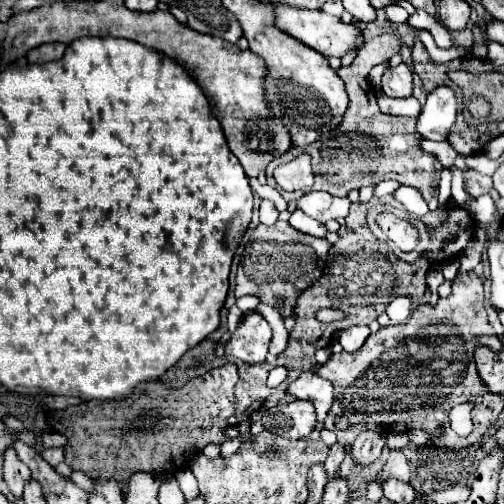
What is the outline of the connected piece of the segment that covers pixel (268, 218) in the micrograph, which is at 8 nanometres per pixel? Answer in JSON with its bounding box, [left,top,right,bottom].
[260,200,278,226]

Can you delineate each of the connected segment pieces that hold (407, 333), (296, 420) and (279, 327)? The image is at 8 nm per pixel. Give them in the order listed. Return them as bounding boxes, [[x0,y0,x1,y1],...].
[[316,274,502,446],[262,400,316,440],[270,314,290,356]]

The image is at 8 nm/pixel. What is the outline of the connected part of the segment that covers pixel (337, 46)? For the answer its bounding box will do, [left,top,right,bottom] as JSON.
[274,4,362,58]

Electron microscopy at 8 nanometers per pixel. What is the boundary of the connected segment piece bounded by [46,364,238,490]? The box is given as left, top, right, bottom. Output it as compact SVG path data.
M224 364L188 380L182 388L170 388L160 380L144 382L142 390L124 400L82 402L48 414L46 422L52 430L68 438L64 450L66 464L72 470L84 470L96 480L116 480L126 490L130 476L136 472L168 478L186 470L204 446L222 446L228 440L228 418L236 410L236 384L236 366Z

